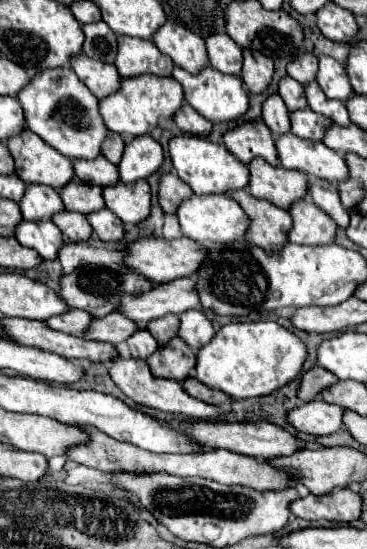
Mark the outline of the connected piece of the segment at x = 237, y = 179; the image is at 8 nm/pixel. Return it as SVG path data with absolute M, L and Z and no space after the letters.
M176 136L170 140L170 156L178 176L194 190L194 194L226 194L244 190L250 182L250 170L224 144L212 144L198 136Z

